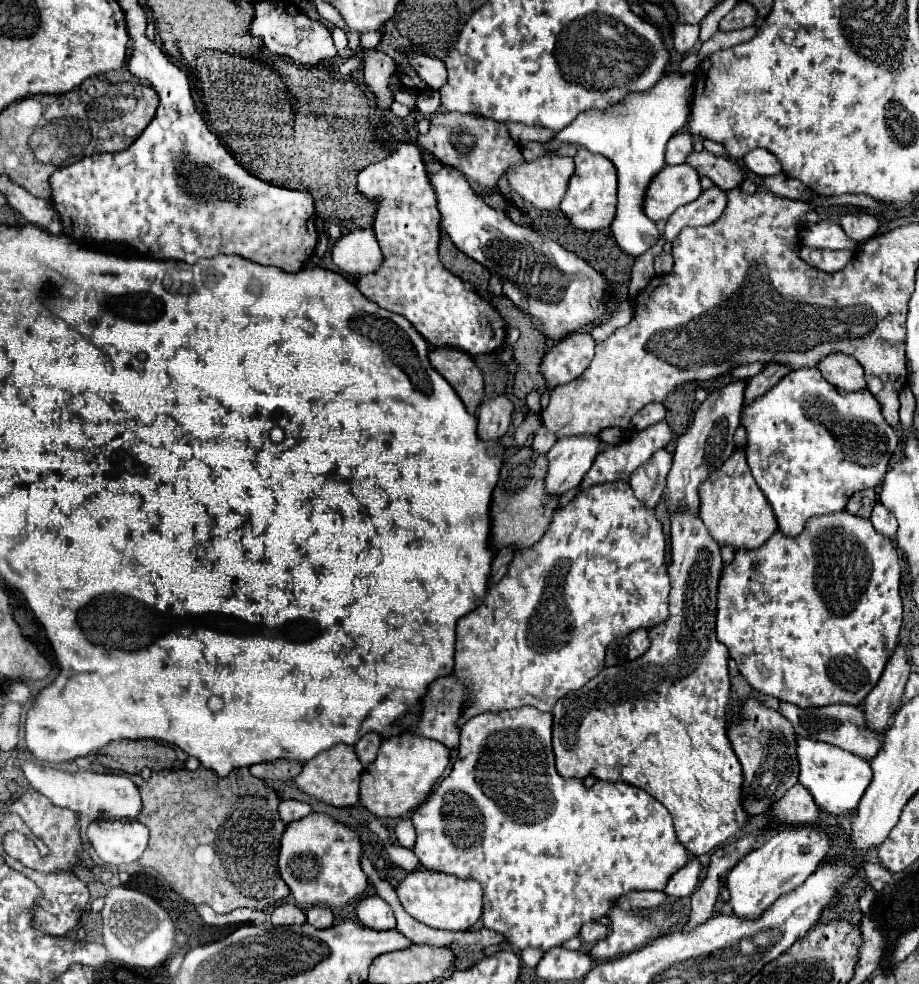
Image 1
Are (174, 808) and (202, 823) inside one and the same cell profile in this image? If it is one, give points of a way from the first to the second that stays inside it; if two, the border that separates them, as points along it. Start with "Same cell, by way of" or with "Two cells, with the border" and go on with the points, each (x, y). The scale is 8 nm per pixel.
Same cell, by way of (188, 816)

